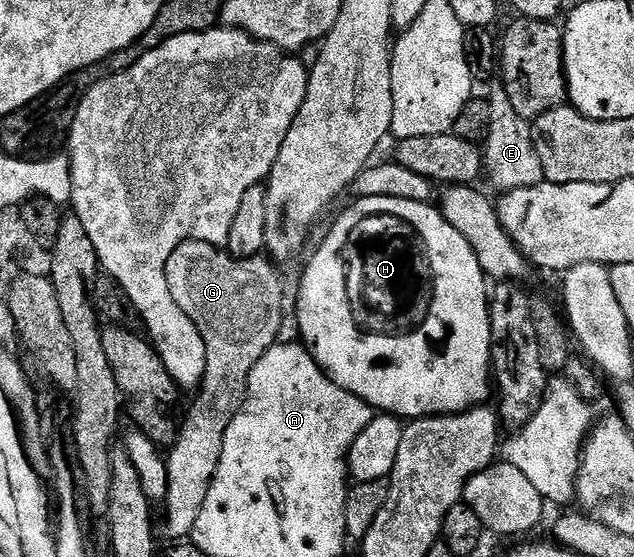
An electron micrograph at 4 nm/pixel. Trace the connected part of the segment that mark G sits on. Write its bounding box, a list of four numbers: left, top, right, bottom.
[162,240,284,538]

